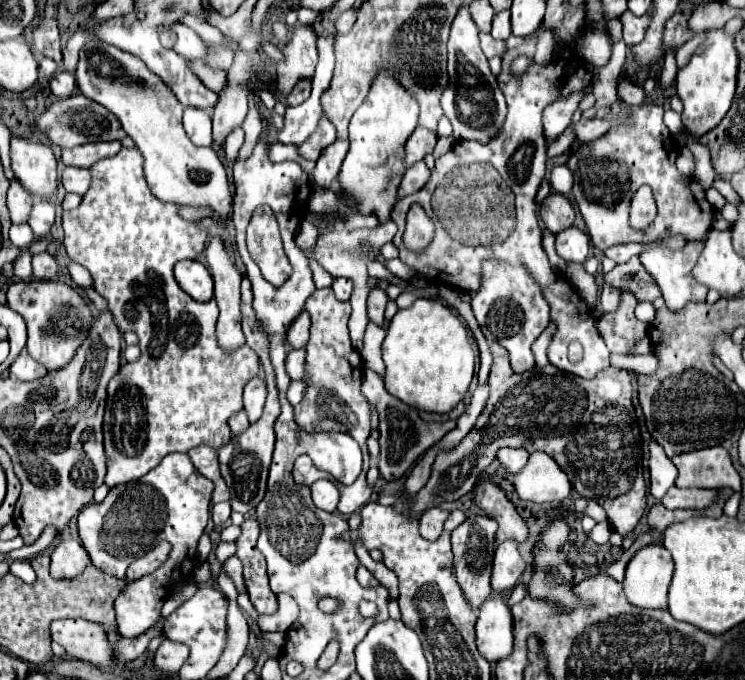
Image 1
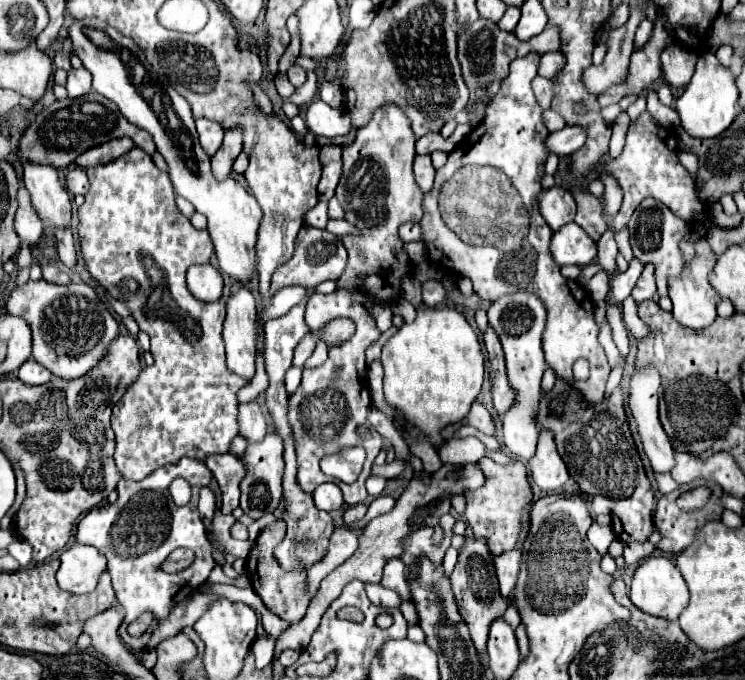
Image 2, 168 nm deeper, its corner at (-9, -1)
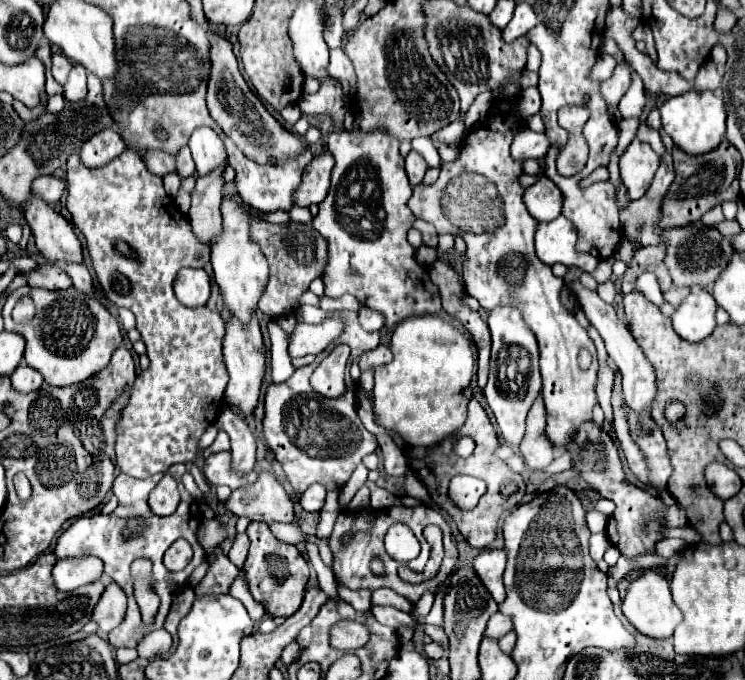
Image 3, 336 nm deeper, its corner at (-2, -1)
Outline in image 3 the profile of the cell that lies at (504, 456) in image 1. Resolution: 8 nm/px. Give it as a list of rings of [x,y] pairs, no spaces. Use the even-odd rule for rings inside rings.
[[[497,306],[489,312],[487,318],[493,348],[491,348],[491,368],[489,382],[485,386],[485,398],[489,408],[497,418],[497,426],[507,444],[517,448],[525,436],[525,418],[533,404],[533,400],[541,392],[541,376],[539,376],[539,350],[537,340],[529,326],[523,320],[523,314],[515,306]]]

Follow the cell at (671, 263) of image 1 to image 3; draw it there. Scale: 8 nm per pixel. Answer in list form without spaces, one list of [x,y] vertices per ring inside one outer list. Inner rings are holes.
[[[693,290],[673,312],[673,330],[687,342],[699,342],[713,332],[717,304],[705,290]]]

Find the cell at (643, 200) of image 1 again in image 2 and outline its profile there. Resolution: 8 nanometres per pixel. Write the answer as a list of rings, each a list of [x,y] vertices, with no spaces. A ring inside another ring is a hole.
[[[646,198],[632,214],[628,228],[630,228],[630,244],[634,250],[634,256],[644,264],[652,262],[656,266],[658,292],[660,292],[660,296],[666,296],[670,276],[680,276],[680,270],[684,266],[684,258],[678,248],[678,242],[690,232],[690,224],[686,220],[680,220],[678,216],[674,216],[672,210],[664,204],[660,204],[658,200]]]

